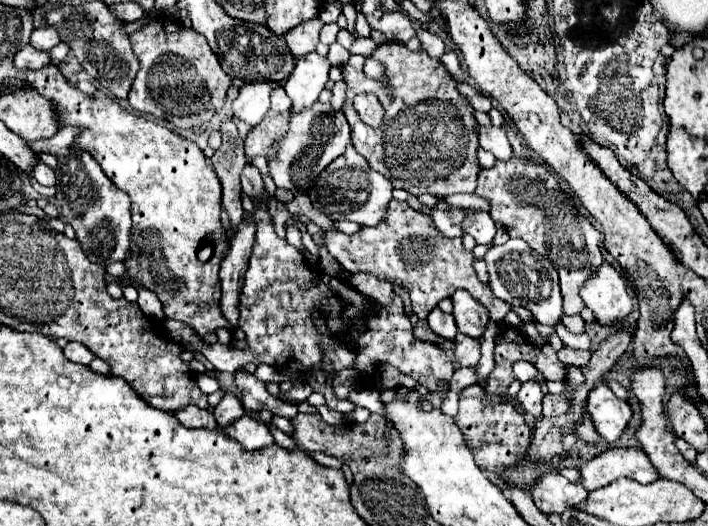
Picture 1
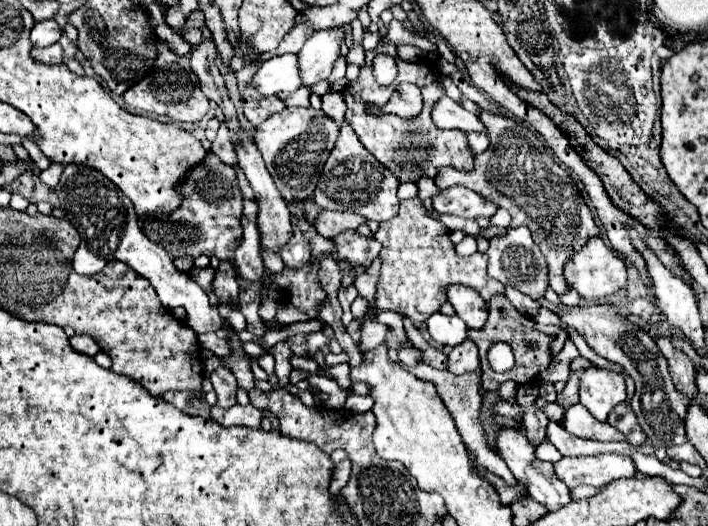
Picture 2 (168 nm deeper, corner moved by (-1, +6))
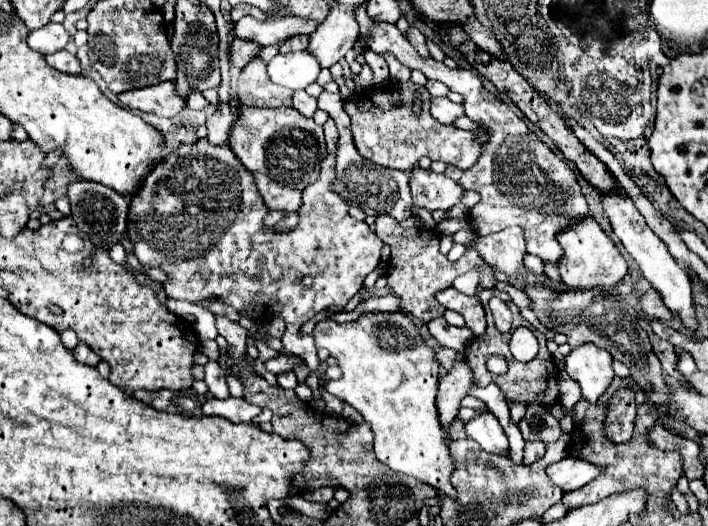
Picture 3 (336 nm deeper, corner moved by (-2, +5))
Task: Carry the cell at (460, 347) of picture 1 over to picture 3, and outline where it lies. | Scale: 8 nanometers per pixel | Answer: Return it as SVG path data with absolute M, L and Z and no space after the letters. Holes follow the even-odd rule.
M458 355L458 361L454 365L452 371L448 371L438 385L438 395L436 395L436 403L438 403L438 419L442 421L444 427L450 427L450 423L454 421L458 409L460 409L460 401L462 397L466 397L468 387L472 387L472 371L466 365L466 359L462 355Z

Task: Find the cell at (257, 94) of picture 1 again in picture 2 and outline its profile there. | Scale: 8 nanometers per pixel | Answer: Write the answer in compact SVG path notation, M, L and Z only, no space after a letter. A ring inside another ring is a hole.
M281 54L265 60L261 68L251 78L253 88L259 94L275 94L275 92L293 92L301 88L301 76L297 68L297 56L295 54Z

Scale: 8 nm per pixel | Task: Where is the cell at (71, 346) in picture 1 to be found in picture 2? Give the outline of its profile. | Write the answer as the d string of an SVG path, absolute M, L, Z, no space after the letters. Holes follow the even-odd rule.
M75 334L73 338L69 338L69 342L71 342L71 348L73 348L73 350L77 350L77 352L81 352L81 354L87 354L87 356L91 356L91 358L99 352L99 346L97 346L97 342L95 342L91 336Z

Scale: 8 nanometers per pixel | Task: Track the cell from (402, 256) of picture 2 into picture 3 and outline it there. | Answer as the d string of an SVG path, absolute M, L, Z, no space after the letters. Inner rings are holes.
M380 215L380 217L376 217L376 233L384 243L388 243L392 247L392 261L390 261L388 273L386 273L388 287L392 287L394 295L398 295L402 299L400 309L410 313L418 321L428 323L434 317L442 317L444 307L436 301L434 295L438 291L450 287L458 275L462 275L474 267L480 267L480 285L482 287L494 287L498 281L494 277L490 265L474 249L468 249L460 261L450 263L446 259L446 255L442 255L438 251L438 245L440 245L440 233L438 231L430 231L424 227L402 229L394 217Z

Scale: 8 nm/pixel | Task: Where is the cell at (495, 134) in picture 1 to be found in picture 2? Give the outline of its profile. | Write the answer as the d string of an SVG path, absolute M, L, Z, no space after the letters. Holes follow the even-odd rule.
M443 96L433 112L433 122L441 128L457 128L463 132L483 132L485 134L485 124L481 122L481 118L477 118L477 114L467 112L459 102L451 100L449 96Z

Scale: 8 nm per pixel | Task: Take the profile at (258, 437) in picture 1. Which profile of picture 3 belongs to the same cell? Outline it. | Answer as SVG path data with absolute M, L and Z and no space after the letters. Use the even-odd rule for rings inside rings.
M228 397L228 399L208 399L202 407L204 415L220 415L224 419L230 419L232 423L244 423L244 421L252 421L258 413L260 407L246 403L244 399L236 399L236 397Z

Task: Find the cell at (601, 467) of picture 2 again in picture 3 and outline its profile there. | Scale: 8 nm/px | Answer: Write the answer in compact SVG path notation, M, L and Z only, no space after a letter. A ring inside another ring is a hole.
M566 457L546 467L546 475L550 477L550 481L558 485L562 491L574 491L584 487L586 483L596 479L600 471L602 471L600 467L594 467L592 463L576 457Z

